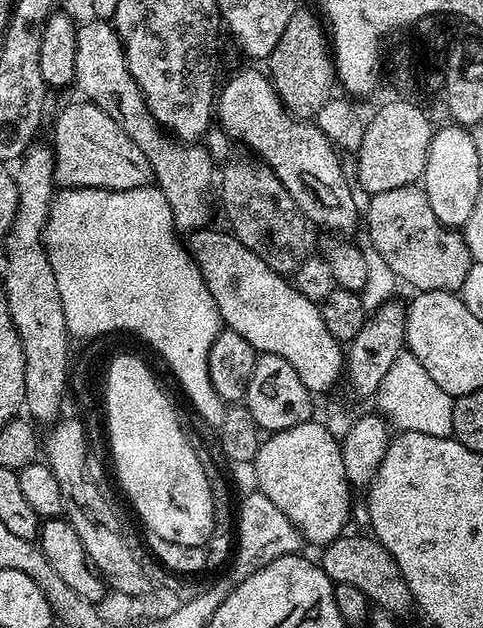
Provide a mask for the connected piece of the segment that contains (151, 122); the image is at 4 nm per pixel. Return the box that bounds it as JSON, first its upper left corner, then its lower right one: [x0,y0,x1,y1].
[74,19,214,231]

